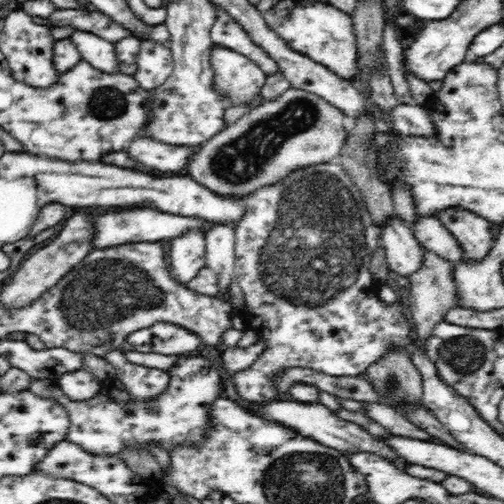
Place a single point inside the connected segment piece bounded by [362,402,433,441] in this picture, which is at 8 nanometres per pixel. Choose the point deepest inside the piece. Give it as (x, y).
(383, 414)

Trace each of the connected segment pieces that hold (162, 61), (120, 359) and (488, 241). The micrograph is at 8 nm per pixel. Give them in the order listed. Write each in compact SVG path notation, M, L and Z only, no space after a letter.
M142 40L136 54L138 71L133 78L145 89L162 86L174 70L173 58L168 45Z
M120 349L108 351L105 359L112 364L114 376L123 383L133 398L144 401L156 399L168 386L169 373L157 368L148 368L146 363L132 364L126 360L124 352Z
M462 207L447 208L435 216L454 235L463 250L463 262L478 262L494 244L491 222Z

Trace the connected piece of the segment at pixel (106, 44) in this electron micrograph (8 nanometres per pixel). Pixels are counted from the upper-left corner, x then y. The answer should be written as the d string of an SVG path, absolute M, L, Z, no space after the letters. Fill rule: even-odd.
M78 30L70 35L70 39L78 47L78 51L82 54L82 60L93 68L104 73L117 73L119 63L113 42L104 40L92 32Z

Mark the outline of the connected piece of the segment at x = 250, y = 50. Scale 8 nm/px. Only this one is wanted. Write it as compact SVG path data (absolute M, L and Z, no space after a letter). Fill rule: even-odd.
M214 6L214 9L218 15L210 29L214 46L222 46L243 54L254 61L267 76L272 76L280 71L276 61L270 58L265 50L254 44L248 33L228 15L228 12L225 12L220 6Z

